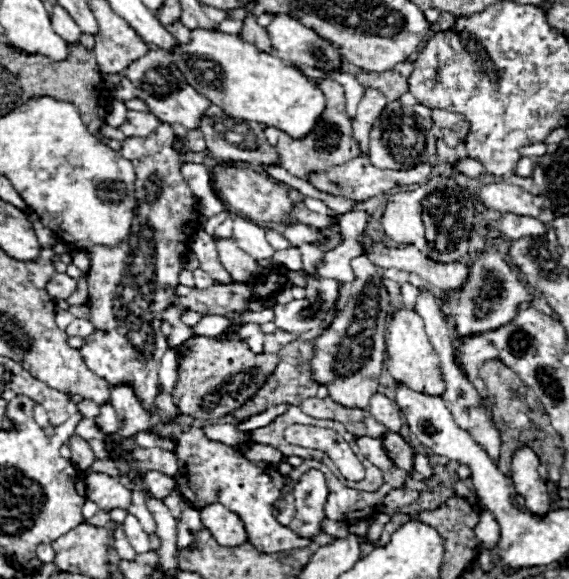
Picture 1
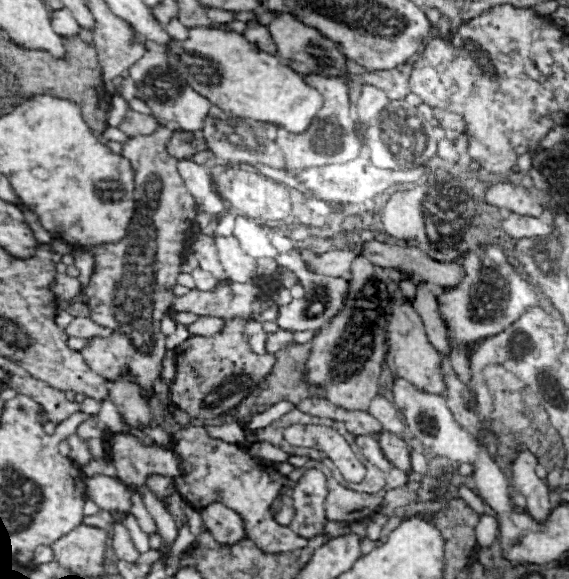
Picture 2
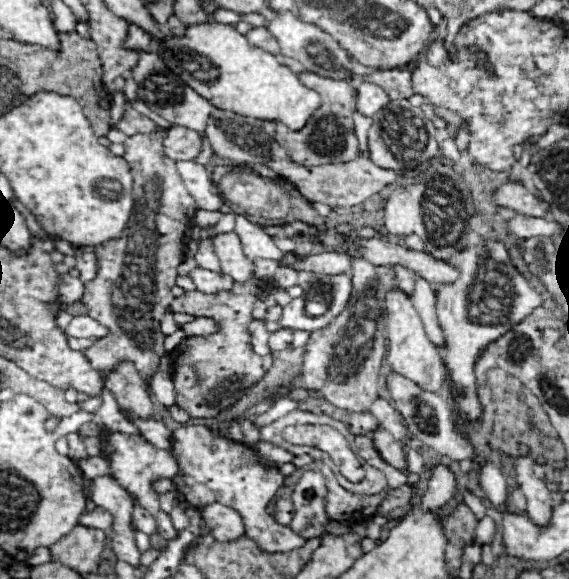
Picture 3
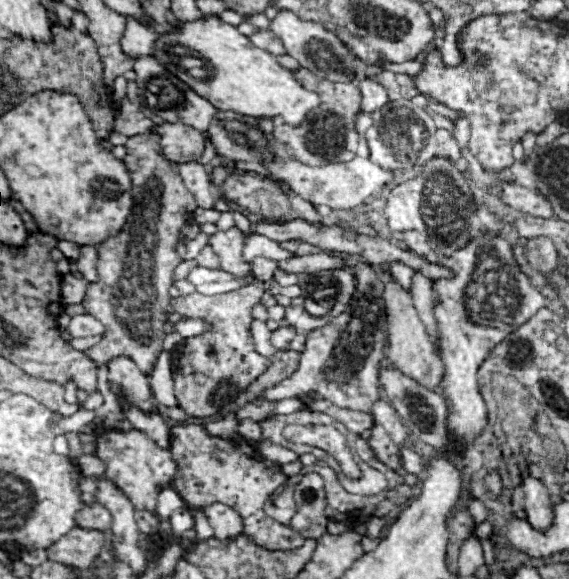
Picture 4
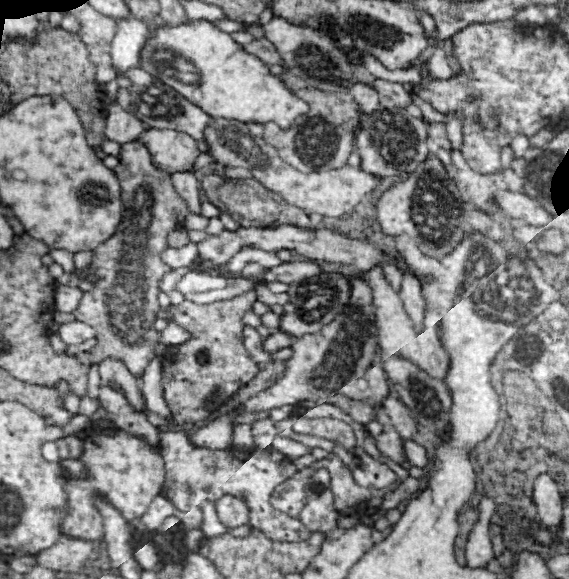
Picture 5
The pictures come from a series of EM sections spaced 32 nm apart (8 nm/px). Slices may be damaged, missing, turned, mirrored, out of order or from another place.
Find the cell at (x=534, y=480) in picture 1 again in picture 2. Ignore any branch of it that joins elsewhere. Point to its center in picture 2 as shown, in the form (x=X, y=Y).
(x=539, y=506)

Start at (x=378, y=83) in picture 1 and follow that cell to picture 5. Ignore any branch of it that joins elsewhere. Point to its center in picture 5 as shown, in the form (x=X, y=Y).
(x=391, y=94)

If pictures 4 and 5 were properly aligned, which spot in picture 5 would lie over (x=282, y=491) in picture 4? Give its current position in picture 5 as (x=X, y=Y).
(x=291, y=484)

